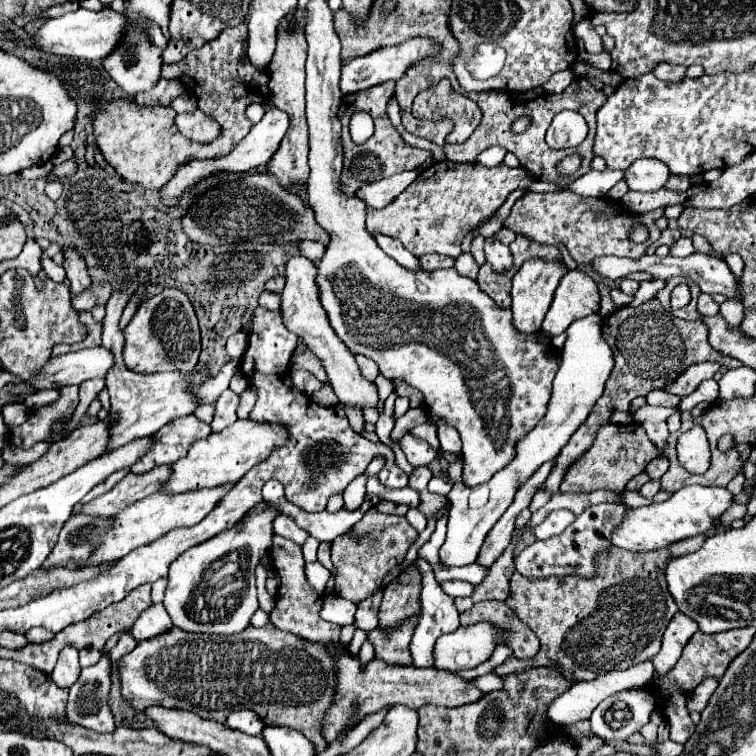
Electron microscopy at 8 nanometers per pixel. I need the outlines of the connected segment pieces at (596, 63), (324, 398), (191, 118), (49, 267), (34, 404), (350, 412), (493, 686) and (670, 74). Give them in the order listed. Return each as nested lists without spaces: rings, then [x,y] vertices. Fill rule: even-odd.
[[[586,51],[580,52],[577,61],[588,62],[596,68],[601,70],[609,71],[612,66],[611,56],[607,52],[602,52],[599,54],[590,54]],[[585,56],[585,60],[584,60]]]
[[[324,386],[312,394],[312,400],[323,407],[333,407],[339,404],[339,400],[331,386]]]
[[[201,110],[177,114],[175,126],[185,138],[197,142],[209,142],[219,136],[219,124],[211,116],[205,116]]]
[[[47,252],[41,254],[41,270],[43,270],[43,272],[47,274],[47,278],[53,280],[53,282],[63,282],[63,280],[65,280],[65,270],[63,270],[59,264],[55,264],[55,262],[47,256]]]
[[[37,392],[25,400],[25,406],[27,408],[41,408],[41,406],[53,402],[57,396],[59,396],[59,392]]]
[[[343,406],[343,410],[347,412],[347,418],[349,418],[349,424],[355,428],[355,432],[361,432],[363,430],[363,414],[361,414],[361,408],[357,406]]]
[[[493,672],[491,674],[485,674],[481,678],[475,678],[473,680],[473,686],[477,686],[479,690],[483,692],[493,692],[493,690],[501,690],[503,688],[503,678],[497,678]]]
[[[659,64],[653,70],[653,74],[657,78],[661,78],[665,82],[675,82],[675,84],[681,82],[681,80],[685,80],[685,72],[687,72],[685,66],[673,66],[673,64]]]

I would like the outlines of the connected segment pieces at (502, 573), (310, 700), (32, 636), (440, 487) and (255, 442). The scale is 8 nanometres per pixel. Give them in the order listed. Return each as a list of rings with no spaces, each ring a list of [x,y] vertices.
[[[513,538],[513,542],[499,556],[499,560],[487,570],[483,582],[479,586],[475,586],[473,596],[469,596],[469,598],[455,598],[455,604],[457,604],[459,612],[469,610],[473,604],[477,604],[481,600],[507,600],[511,596],[509,578],[515,572],[515,568],[513,568],[513,546],[515,544],[517,544],[517,540]]]
[[[267,624],[263,628],[249,626],[243,632],[231,636],[189,634],[179,628],[173,628],[173,632],[167,632],[165,636],[143,640],[135,646],[135,650],[129,656],[125,656],[125,660],[121,660],[121,694],[141,712],[151,706],[179,708],[221,724],[225,724],[227,716],[233,710],[249,708],[261,720],[265,720],[265,724],[299,730],[307,740],[315,744],[319,752],[325,752],[325,740],[321,740],[321,732],[317,732],[317,728],[321,728],[325,710],[333,702],[335,672],[333,660],[327,654],[329,648],[339,648],[339,642],[327,646],[313,644],[309,640],[291,636],[289,632],[285,634],[273,628],[273,624]]]
[[[31,628],[27,634],[25,634],[31,642],[49,642],[55,634],[47,628]]]
[[[433,477],[428,484],[429,492],[436,493],[442,496],[447,496],[452,487],[453,485],[451,483],[448,483],[448,481],[436,477]]]
[[[237,420],[221,432],[213,432],[205,440],[191,444],[187,456],[173,462],[169,480],[159,488],[161,494],[185,494],[201,488],[215,488],[221,484],[235,484],[253,464],[265,460],[269,452],[287,440],[285,428],[277,424],[257,424],[253,420]]]

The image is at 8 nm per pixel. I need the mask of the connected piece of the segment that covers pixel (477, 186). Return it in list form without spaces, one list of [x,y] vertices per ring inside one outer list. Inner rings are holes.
[[[433,162],[433,166],[423,170],[415,182],[411,182],[385,208],[375,210],[367,206],[367,228],[371,234],[381,232],[399,238],[415,256],[437,252],[457,258],[461,254],[463,238],[479,224],[479,220],[493,214],[515,188],[529,188],[533,180],[535,178],[525,168],[509,168],[505,164],[487,168],[477,162]]]

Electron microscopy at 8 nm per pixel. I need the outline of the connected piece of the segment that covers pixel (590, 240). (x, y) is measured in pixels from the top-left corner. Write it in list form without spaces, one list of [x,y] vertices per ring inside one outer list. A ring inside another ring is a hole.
[[[527,192],[519,198],[511,214],[503,220],[503,226],[513,230],[515,234],[523,234],[525,238],[537,244],[565,244],[571,258],[579,262],[589,262],[597,256],[627,256],[627,258],[640,258],[647,252],[649,244],[659,238],[659,228],[655,220],[663,216],[665,208],[657,208],[647,214],[633,214],[621,208],[621,202],[605,196],[605,198],[585,198],[573,192],[553,192],[553,194],[533,194]],[[633,224],[645,224],[649,228],[649,240],[643,244],[633,244],[627,240],[627,232]]]

